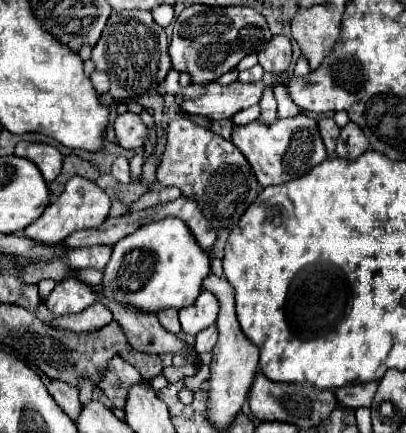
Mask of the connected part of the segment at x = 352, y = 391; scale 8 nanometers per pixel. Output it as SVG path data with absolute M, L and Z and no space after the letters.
M379 381L355 383L351 387L341 387L339 391L335 391L335 397L339 399L339 403L343 403L345 407L351 407L351 409L371 407L371 401L375 397L377 387L379 387Z

